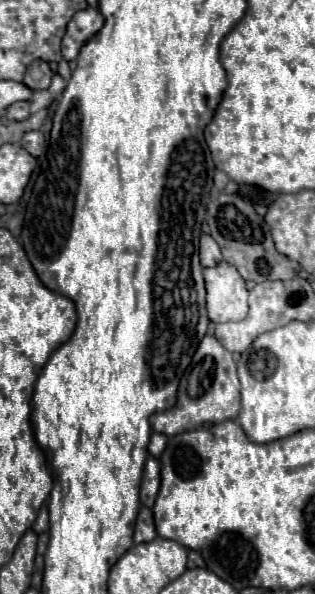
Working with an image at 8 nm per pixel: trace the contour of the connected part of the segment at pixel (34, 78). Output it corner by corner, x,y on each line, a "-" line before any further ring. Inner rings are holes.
34,60
24,76
24,84
32,90
46,90
50,86
50,78
52,78
52,70
48,68
48,64
44,60

